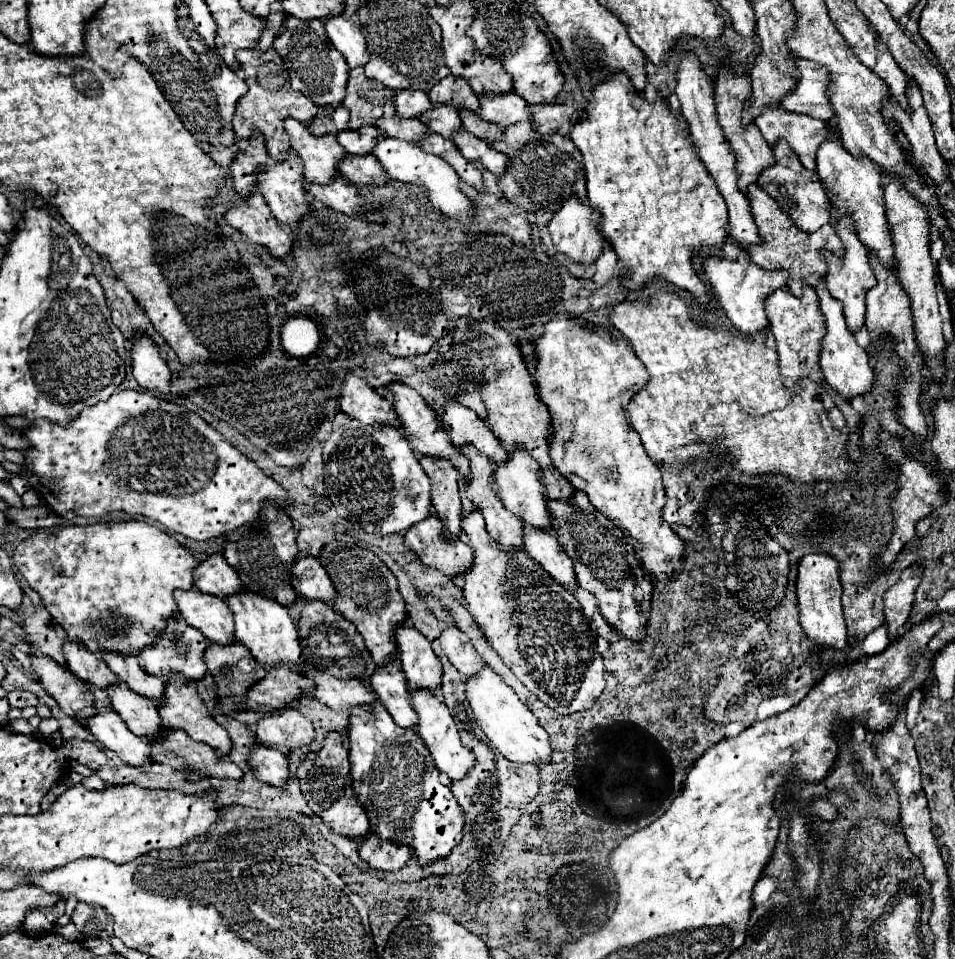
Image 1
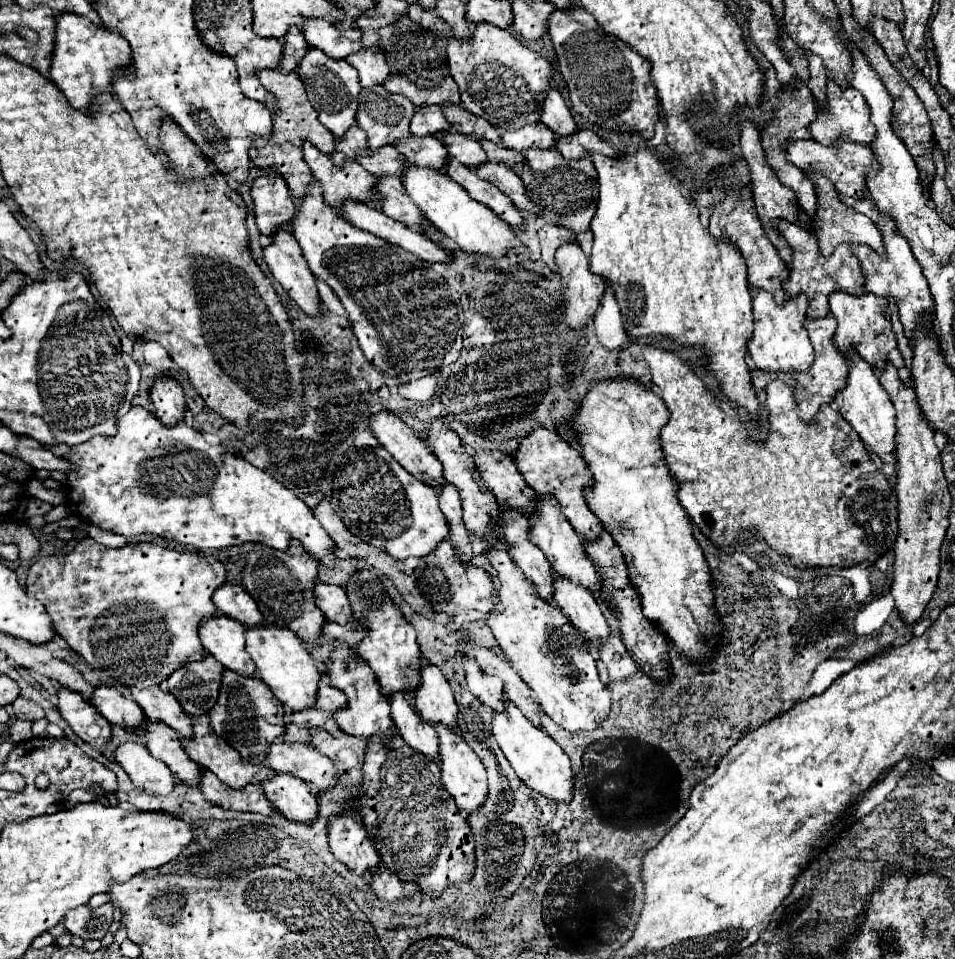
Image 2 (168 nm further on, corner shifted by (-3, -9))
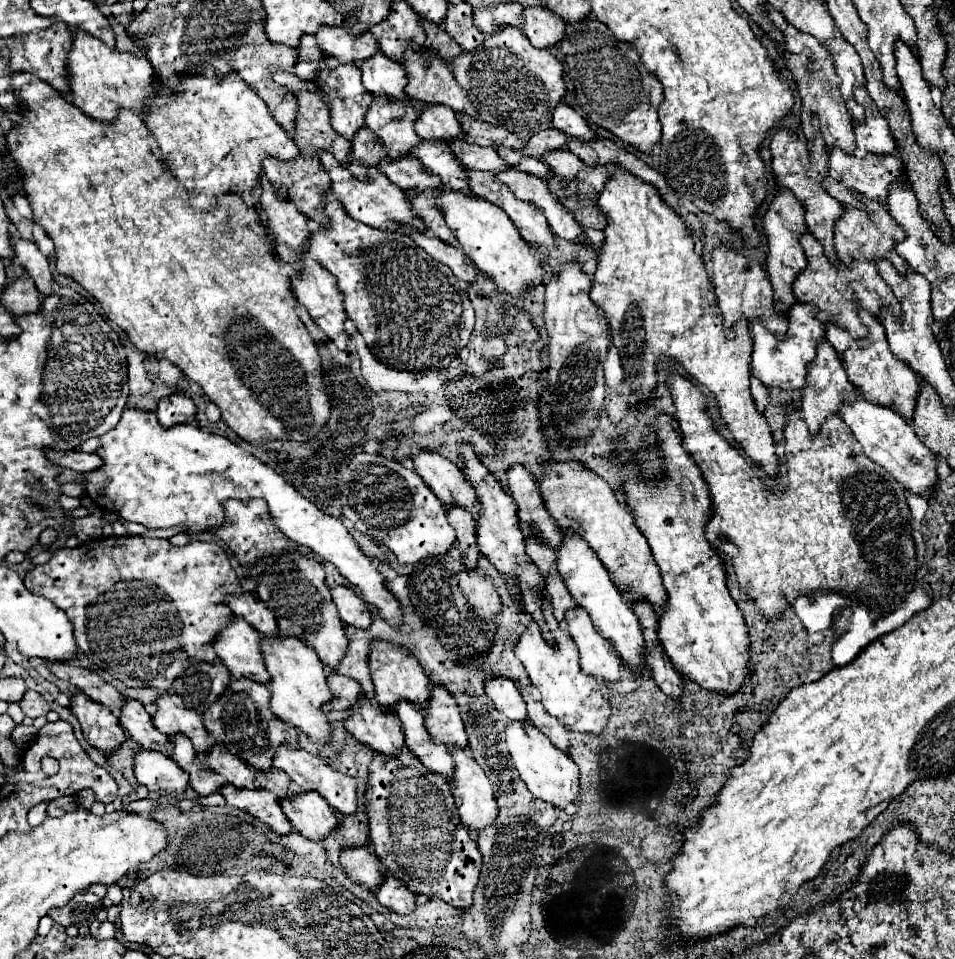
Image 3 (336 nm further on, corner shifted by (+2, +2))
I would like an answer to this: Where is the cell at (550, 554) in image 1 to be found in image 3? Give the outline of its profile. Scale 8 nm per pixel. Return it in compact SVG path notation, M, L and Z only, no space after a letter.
M574 608L566 614L570 634L580 650L580 664L588 676L594 676L604 682L620 680L620 656L614 646L604 640L592 626L586 610Z

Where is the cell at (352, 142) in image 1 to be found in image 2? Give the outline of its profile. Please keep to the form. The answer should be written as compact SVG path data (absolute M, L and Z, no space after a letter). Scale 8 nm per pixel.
M391 145L381 147L379 151L363 159L357 159L357 163L363 165L363 169L373 173L375 177L385 177L385 175L401 175L405 167L405 157L395 149L395 145Z

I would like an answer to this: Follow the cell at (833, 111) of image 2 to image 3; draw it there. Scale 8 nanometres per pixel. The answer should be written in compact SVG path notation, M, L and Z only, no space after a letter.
M854 88L854 96L856 102L860 106L864 106L866 110L866 122L864 124L856 124L854 132L856 132L856 158L862 158L866 154L894 154L896 152L896 142L892 138L888 120L878 112L878 108L874 106L874 100L868 96L866 88Z

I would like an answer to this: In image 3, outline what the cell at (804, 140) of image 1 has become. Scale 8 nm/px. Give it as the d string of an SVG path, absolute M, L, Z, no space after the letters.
M834 148L830 152L830 168L828 168L828 178L822 184L824 190L838 198L842 204L850 204L852 206L852 194L862 194L870 200L876 200L880 204L886 204L886 196L890 190L890 184L894 184L894 180L904 178L904 164L898 156L890 154L890 156L874 156L868 154L864 158L856 158L856 156L848 156L844 152L840 152L838 148Z

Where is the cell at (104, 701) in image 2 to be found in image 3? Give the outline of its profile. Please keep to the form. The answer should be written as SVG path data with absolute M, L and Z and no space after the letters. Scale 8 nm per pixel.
M128 700L122 708L120 724L128 732L128 736L132 740L136 740L144 750L158 750L158 752L170 756L170 752L172 752L170 738L166 734L158 732L158 728L154 728L144 704L140 704L136 700Z

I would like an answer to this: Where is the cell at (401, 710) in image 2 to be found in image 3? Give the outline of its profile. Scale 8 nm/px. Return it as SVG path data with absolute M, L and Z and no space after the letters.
M398 702L396 714L404 726L406 746L412 750L412 754L426 766L430 772L440 772L444 778L452 780L454 776L454 760L442 744L434 744L432 736L424 728L424 716L414 708L410 702Z

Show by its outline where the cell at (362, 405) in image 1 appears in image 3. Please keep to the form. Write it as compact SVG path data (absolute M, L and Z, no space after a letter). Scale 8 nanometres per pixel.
M412 448L410 458L422 480L430 486L430 490L444 506L450 508L450 504L458 504L468 508L474 516L482 516L482 510L478 508L478 496L456 464L436 452L418 448Z

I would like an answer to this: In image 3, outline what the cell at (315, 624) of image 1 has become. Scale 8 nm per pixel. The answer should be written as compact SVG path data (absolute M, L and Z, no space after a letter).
M368 698L360 700L352 708L352 716L344 722L346 730L374 752L386 756L398 756L404 748L402 722L396 714L384 714L382 708L374 708Z

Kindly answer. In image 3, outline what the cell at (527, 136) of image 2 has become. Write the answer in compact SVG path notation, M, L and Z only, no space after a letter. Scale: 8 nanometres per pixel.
M550 128L550 130L542 130L538 134L534 134L526 146L524 146L524 154L526 156L534 156L534 158L540 158L542 154L548 154L552 150L566 150L566 142L568 142L568 136L558 132L556 128Z

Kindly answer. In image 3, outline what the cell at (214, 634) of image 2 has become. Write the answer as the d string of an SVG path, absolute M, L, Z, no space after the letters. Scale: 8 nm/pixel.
M234 618L214 642L214 650L232 678L252 678L260 684L270 682L260 650L260 634L242 618Z

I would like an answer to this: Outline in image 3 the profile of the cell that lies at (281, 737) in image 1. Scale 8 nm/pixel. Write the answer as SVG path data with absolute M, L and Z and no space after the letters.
M280 746L276 756L274 756L274 768L282 770L290 776L290 780L298 786L306 786L310 790L316 790L322 798L328 800L332 808L336 808L340 814L356 814L358 810L358 798L356 798L356 778L346 776L336 772L330 764L326 764L322 758L306 752L306 750L296 750L290 746Z

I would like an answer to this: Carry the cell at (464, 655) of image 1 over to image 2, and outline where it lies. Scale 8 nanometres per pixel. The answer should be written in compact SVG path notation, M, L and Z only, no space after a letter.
M463 657L463 667L465 667L465 679L469 685L469 691L485 705L489 705L495 711L503 711L503 681L491 675L485 675L475 663L471 663L467 657Z

